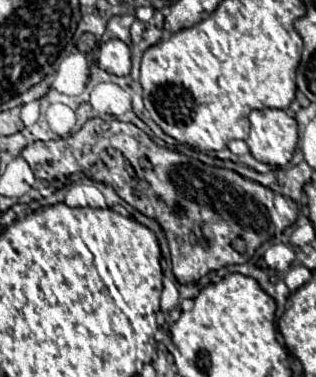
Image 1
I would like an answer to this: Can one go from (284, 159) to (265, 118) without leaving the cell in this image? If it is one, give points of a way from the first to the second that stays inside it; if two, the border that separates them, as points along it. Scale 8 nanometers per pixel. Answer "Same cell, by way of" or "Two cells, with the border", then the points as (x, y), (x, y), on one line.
Same cell, by way of (273, 139)

